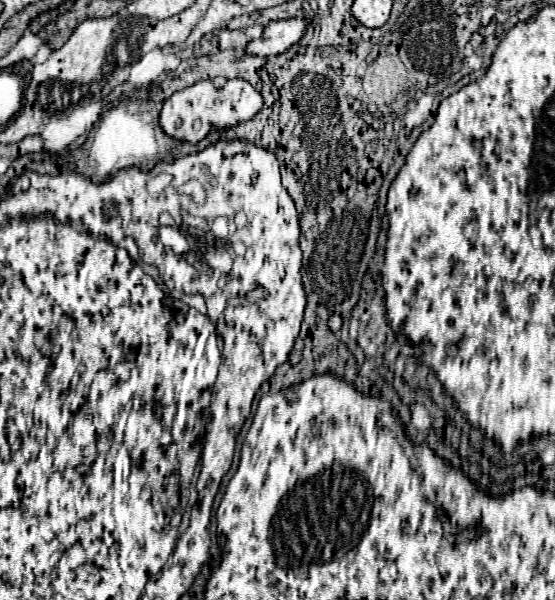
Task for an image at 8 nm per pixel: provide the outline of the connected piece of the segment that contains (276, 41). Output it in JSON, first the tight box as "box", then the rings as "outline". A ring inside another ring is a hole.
{"box":[246,18,310,56],"outline":[[[288,18],[280,22],[270,22],[264,28],[264,34],[258,40],[252,40],[246,48],[248,54],[258,56],[274,56],[286,52],[290,46],[298,44],[298,40],[306,34],[310,26],[308,18]]]}

